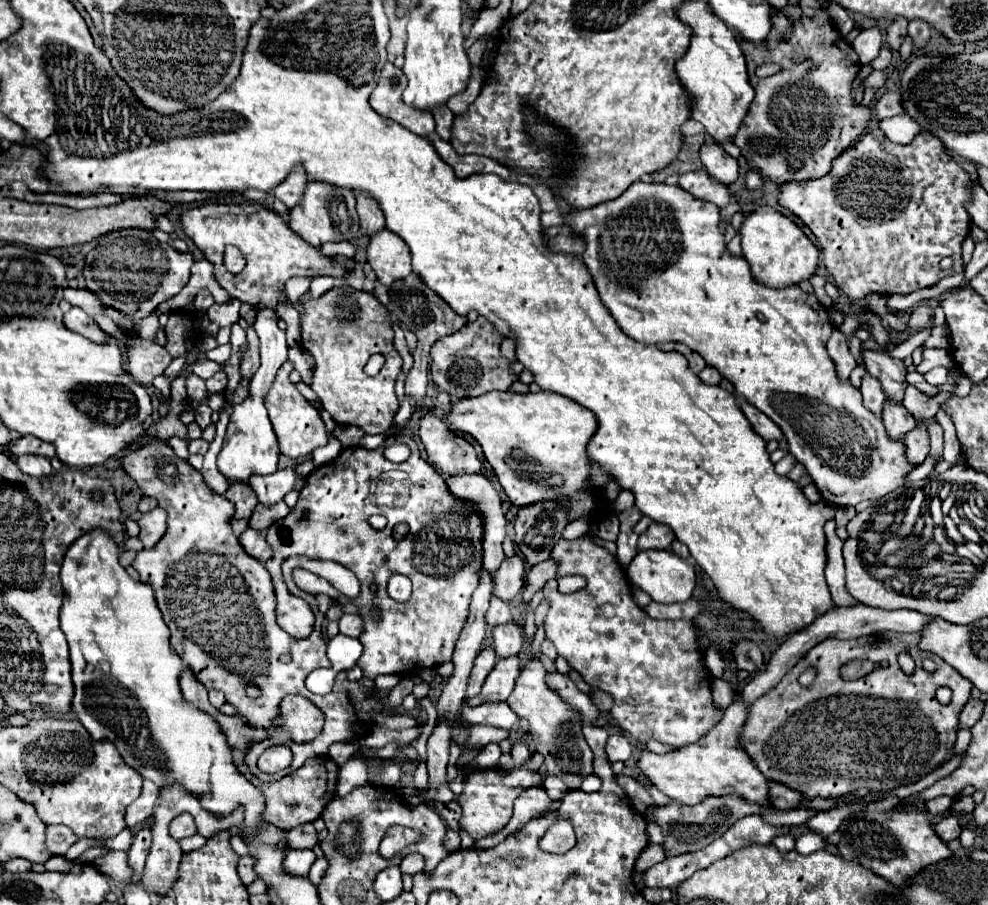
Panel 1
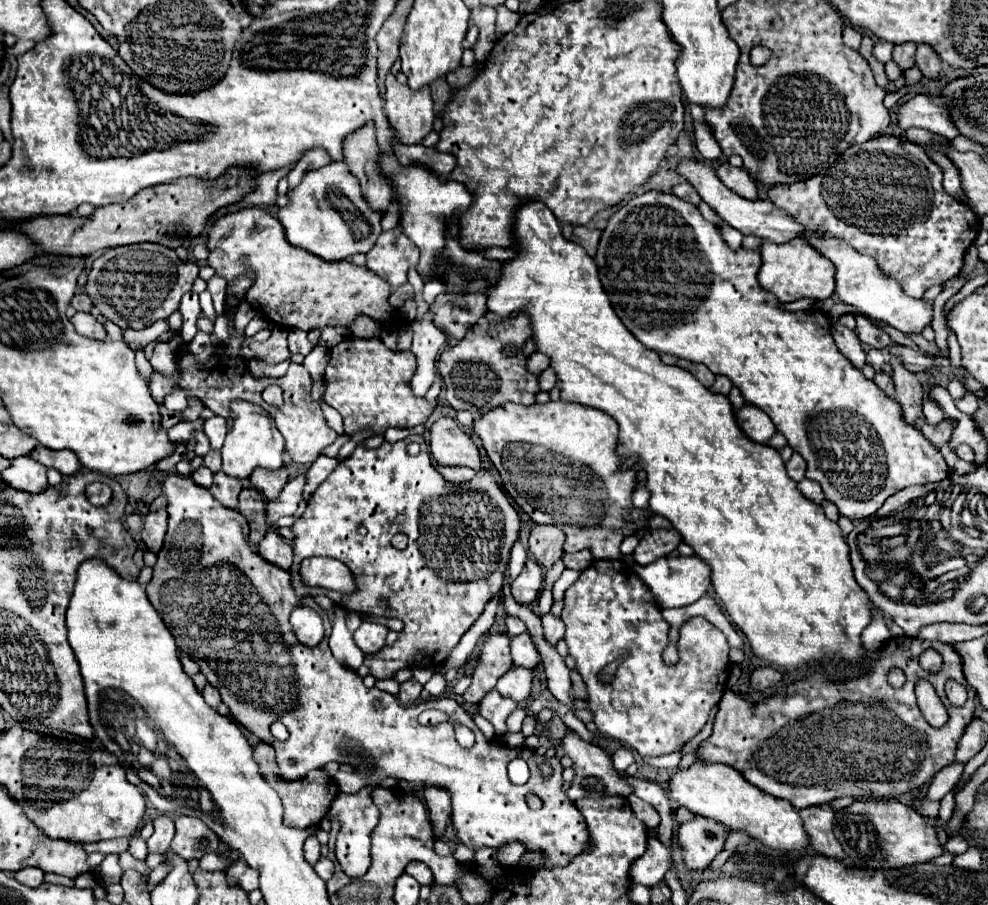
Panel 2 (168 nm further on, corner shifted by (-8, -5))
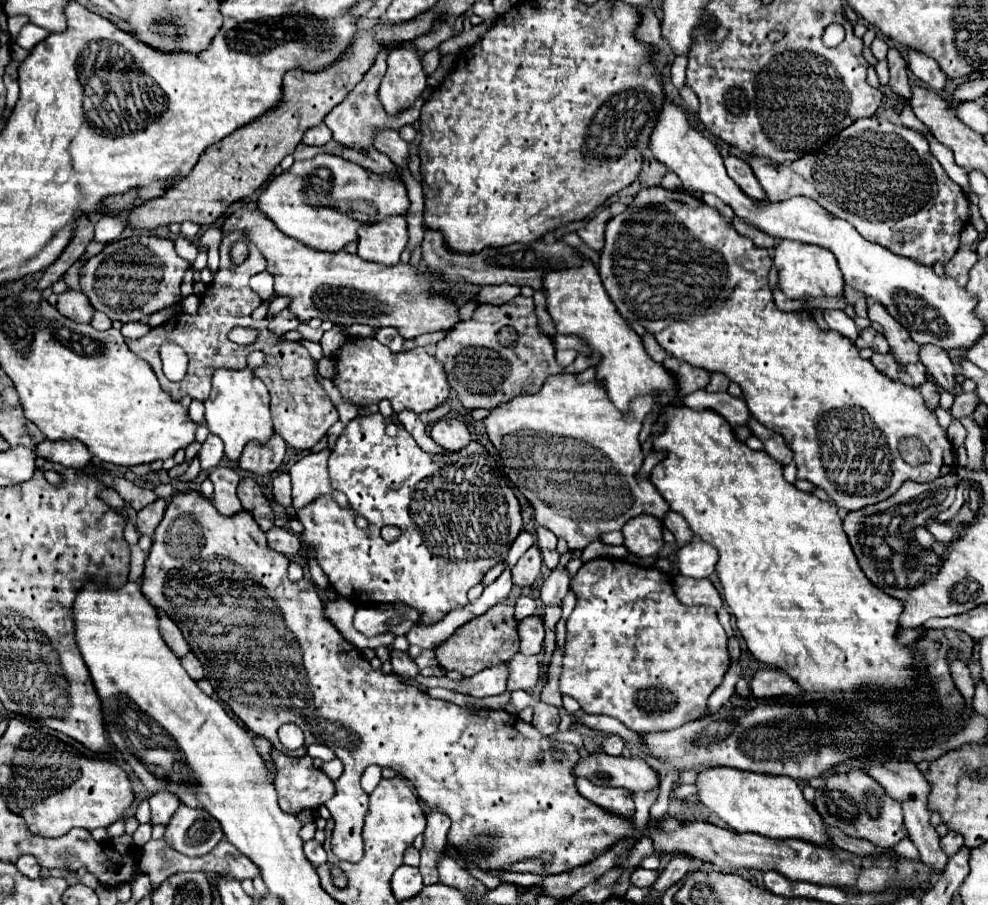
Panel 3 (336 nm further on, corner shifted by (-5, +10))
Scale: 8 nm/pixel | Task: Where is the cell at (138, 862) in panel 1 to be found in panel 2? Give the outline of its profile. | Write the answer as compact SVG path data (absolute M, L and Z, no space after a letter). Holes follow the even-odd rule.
M162 814L156 820L152 820L152 824L154 824L154 834L146 842L148 844L148 850L150 852L166 854L168 852L168 846L172 842L172 836L174 836L174 822L172 822L170 816L164 816Z

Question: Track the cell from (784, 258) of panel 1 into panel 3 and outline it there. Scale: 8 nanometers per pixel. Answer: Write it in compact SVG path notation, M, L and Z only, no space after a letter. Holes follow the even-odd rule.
M779 241L773 261L779 273L779 289L789 299L843 295L843 277L837 269L837 259L829 249L821 249L819 245L801 245L799 241Z

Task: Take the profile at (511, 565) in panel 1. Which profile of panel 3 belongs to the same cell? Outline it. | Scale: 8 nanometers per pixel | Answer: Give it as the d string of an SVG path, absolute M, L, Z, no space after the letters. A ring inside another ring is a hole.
M537 545L529 547L523 557L517 561L517 565L511 569L513 573L513 583L519 587L529 587L535 583L535 579L541 575L541 565L543 557Z

